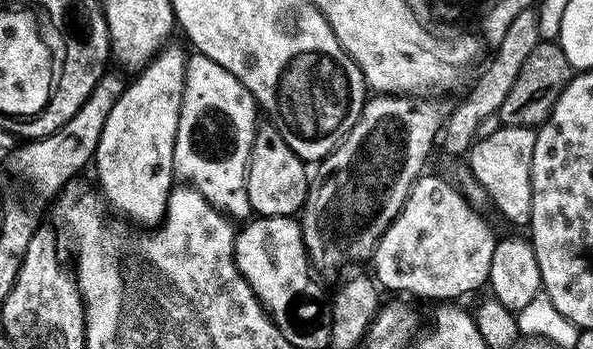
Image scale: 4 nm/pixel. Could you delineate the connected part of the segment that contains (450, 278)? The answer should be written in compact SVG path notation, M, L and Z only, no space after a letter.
M424 174L413 185L399 216L383 230L383 236L370 257L370 266L375 266L373 278L376 284L384 292L400 291L403 297L416 295L419 299L439 299L435 301L459 301L462 295L477 290L479 286L482 288L489 277L489 261L493 261L497 235L475 211L478 210L458 186L450 187L437 176Z

